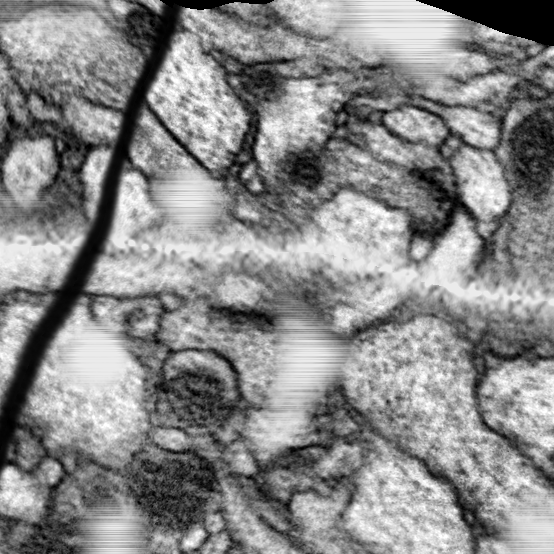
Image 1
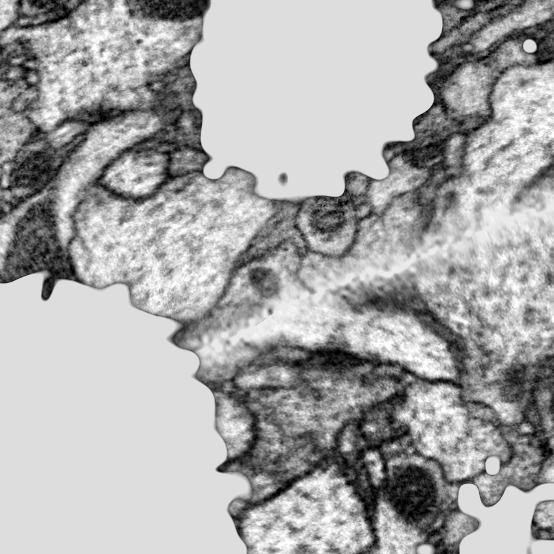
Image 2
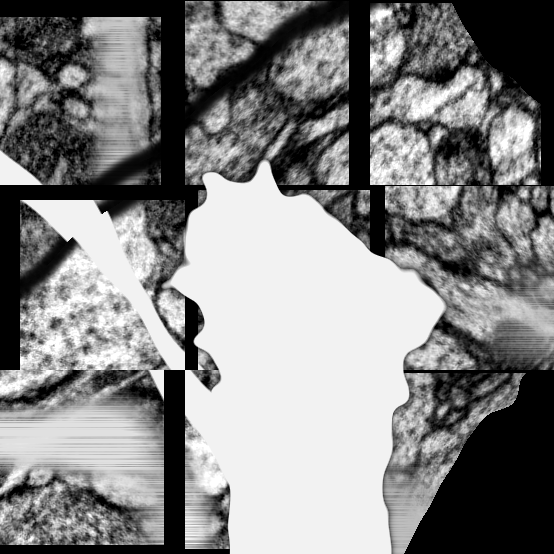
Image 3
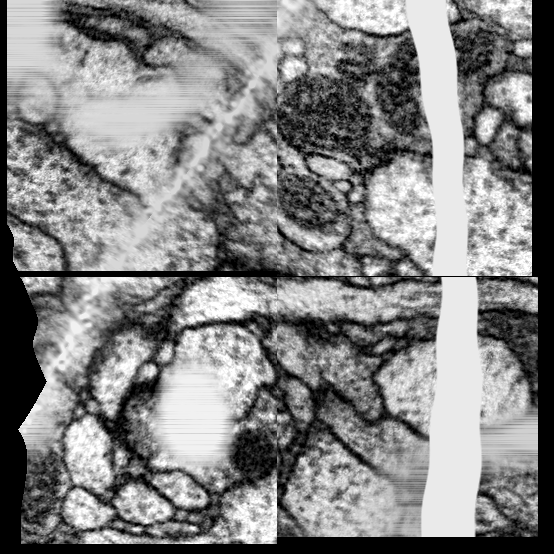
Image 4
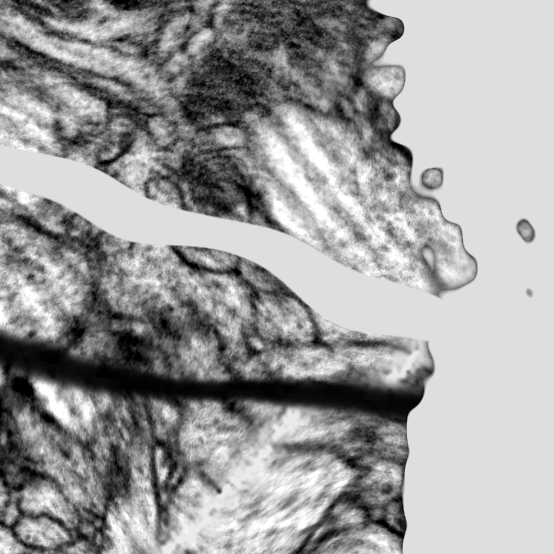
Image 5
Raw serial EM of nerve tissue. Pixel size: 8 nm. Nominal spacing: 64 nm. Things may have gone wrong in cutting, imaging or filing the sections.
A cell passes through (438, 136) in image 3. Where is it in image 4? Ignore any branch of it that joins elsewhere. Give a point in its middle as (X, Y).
(149, 374)

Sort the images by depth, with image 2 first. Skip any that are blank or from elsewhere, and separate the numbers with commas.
2, 4, 1, 5, 3

